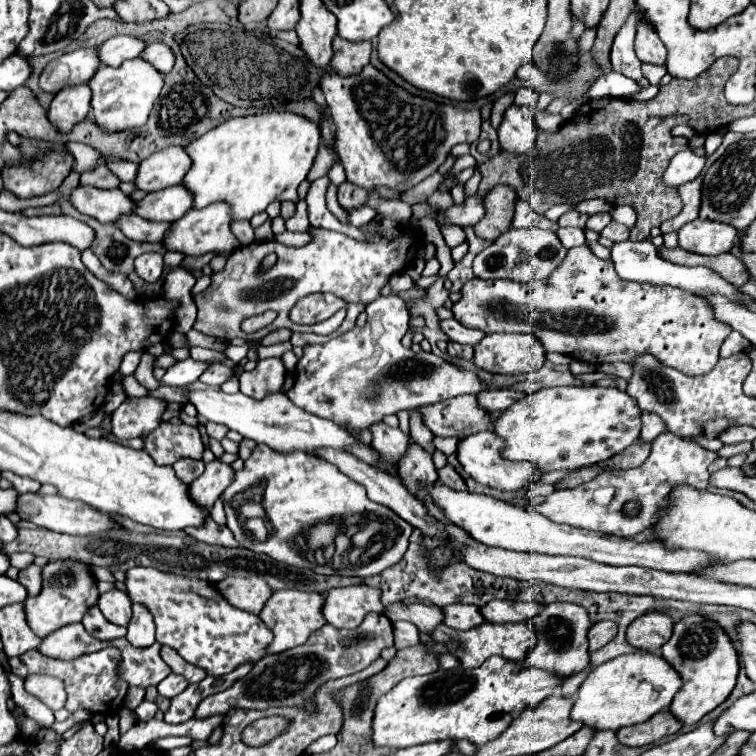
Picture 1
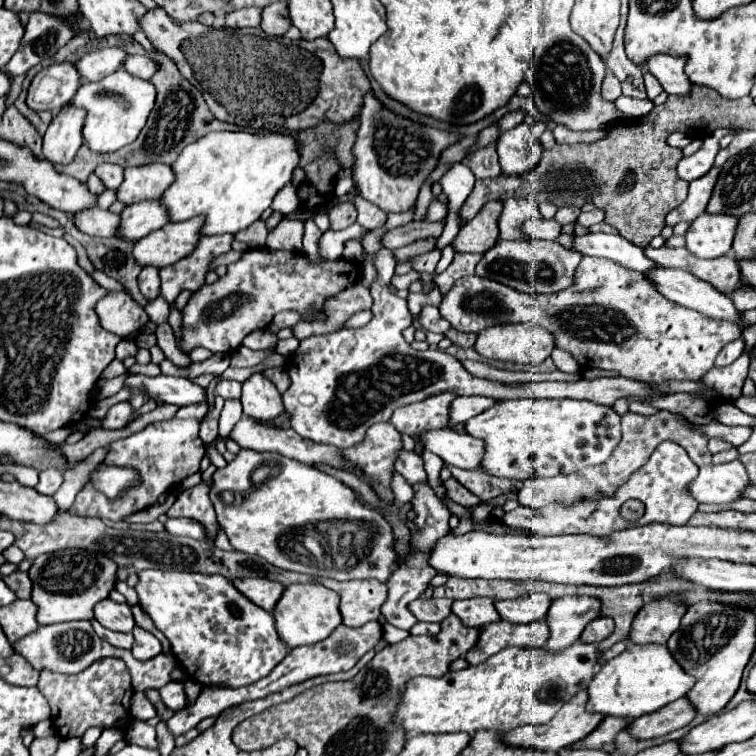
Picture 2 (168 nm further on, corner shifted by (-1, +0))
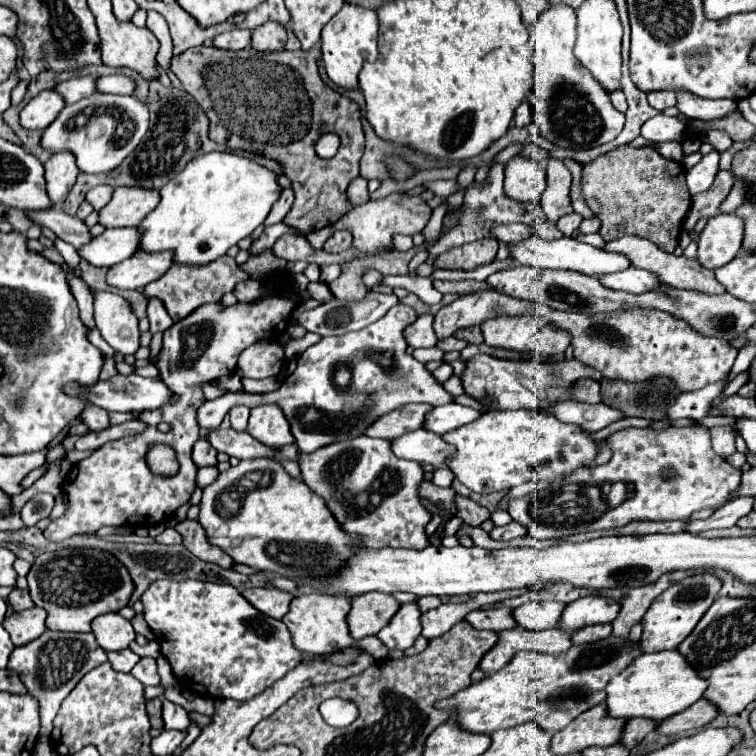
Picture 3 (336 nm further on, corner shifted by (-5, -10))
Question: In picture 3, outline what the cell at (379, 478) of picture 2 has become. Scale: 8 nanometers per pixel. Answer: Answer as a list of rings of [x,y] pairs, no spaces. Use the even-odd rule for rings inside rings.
[[[354,438],[350,442],[336,442],[334,446],[324,446],[312,454],[300,454],[302,480],[326,500],[326,506],[334,518],[342,524],[346,532],[360,534],[366,548],[414,548],[422,550],[428,546],[428,536],[424,532],[430,522],[430,514],[420,504],[418,484],[424,478],[424,470],[418,462],[402,460],[392,452],[392,444],[382,438]]]

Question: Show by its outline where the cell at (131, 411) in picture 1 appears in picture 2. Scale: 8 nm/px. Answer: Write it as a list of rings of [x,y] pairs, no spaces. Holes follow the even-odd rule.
[[[118,402],[106,412],[106,416],[102,418],[102,424],[104,428],[124,428],[130,422],[132,412],[134,408],[130,408],[128,402]]]

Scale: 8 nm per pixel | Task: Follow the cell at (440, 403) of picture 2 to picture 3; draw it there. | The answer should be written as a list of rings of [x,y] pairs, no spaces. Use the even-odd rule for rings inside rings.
[[[402,406],[402,410],[394,410],[394,414],[386,414],[366,430],[366,436],[396,440],[398,436],[424,428],[424,416],[432,410],[432,406]]]

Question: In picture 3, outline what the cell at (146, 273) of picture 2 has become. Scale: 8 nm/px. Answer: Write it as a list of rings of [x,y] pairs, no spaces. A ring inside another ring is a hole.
[[[148,298],[148,320],[150,320],[150,332],[158,332],[158,330],[168,330],[174,322],[168,316],[162,300],[158,298]]]

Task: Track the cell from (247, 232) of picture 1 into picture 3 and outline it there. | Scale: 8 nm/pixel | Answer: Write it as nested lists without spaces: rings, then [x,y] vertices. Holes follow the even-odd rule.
[[[222,256],[222,258],[216,258],[214,262],[208,262],[204,266],[188,266],[188,264],[174,264],[162,278],[158,278],[156,282],[150,282],[146,288],[144,288],[144,294],[146,298],[150,296],[156,296],[164,302],[168,314],[172,316],[174,322],[186,318],[192,310],[196,310],[198,306],[202,304],[208,304],[208,302],[220,302],[222,294],[224,292],[232,292],[232,288],[240,282],[240,280],[246,280],[248,276],[238,268],[236,260],[230,258],[230,256]]]

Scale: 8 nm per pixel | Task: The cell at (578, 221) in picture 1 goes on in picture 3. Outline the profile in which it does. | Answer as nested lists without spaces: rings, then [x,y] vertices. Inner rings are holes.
[[[572,212],[572,214],[562,216],[562,218],[556,222],[556,226],[558,226],[558,230],[560,230],[564,236],[572,236],[572,232],[578,230],[578,226],[580,226],[582,220],[584,220],[584,218],[582,218],[580,214]]]

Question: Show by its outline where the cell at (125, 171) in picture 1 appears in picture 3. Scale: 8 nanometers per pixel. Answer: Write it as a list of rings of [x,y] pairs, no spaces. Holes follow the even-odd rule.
[[[100,184],[100,186],[94,186],[94,188],[86,194],[86,200],[94,206],[94,210],[102,210],[102,208],[110,202],[112,192],[114,192],[112,186],[108,186],[108,184]]]

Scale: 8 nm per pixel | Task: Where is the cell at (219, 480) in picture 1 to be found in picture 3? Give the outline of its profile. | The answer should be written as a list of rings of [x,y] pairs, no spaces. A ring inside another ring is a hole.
[[[182,520],[176,524],[176,530],[184,536],[184,546],[196,554],[196,558],[202,558],[204,562],[214,562],[218,566],[226,566],[232,568],[232,558],[222,552],[218,546],[208,542],[206,530],[202,528],[202,524],[198,520]]]

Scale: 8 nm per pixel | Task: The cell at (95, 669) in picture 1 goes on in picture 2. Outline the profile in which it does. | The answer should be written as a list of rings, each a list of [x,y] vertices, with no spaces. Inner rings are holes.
[[[102,658],[74,676],[40,672],[38,690],[46,696],[52,708],[54,728],[56,732],[62,730],[62,738],[80,738],[90,726],[98,726],[102,730],[116,728],[122,732],[126,732],[130,726],[132,684],[126,664],[118,658]]]

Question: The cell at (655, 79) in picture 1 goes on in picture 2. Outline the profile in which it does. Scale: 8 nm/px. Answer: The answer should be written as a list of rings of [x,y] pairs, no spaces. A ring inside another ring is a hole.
[[[648,70],[644,72],[644,84],[646,84],[646,92],[648,92],[648,98],[650,100],[654,100],[662,92],[662,86],[658,84],[658,80]]]

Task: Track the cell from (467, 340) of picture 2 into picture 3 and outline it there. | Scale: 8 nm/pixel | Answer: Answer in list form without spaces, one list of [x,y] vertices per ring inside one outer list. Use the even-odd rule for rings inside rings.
[[[480,328],[458,330],[454,336],[456,336],[456,338],[460,338],[460,340],[464,340],[464,342],[468,342],[468,344],[480,344],[480,342],[484,340],[484,338],[482,338],[482,334],[480,334]]]

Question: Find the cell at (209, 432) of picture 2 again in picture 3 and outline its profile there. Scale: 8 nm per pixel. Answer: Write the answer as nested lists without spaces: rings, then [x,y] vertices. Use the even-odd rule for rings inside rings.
[[[200,438],[196,444],[194,444],[194,452],[192,452],[192,458],[194,462],[202,468],[202,466],[210,466],[210,464],[216,464],[216,450],[210,446],[210,442],[206,438]]]

